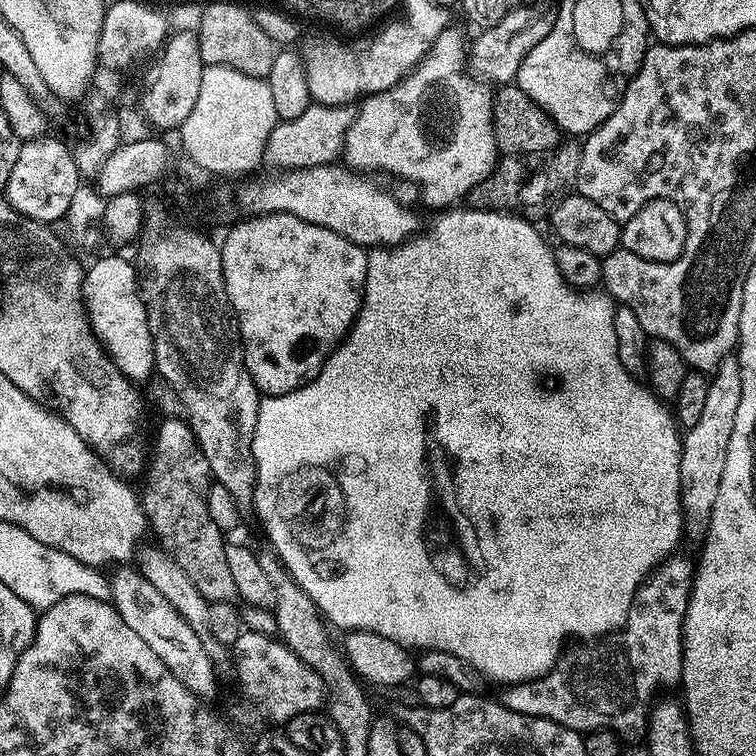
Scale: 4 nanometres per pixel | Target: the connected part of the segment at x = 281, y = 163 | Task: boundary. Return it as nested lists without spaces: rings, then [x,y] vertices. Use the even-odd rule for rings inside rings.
[[[314,102],[299,118],[279,121],[265,148],[267,163],[272,163],[271,167],[276,170],[333,163],[344,149],[344,135],[352,125],[353,115],[351,107]]]

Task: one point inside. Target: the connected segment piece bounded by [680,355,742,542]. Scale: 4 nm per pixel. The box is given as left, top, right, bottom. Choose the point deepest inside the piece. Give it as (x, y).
(703, 449)

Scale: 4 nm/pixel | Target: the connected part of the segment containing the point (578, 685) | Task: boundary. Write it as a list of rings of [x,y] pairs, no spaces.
[[[680,555],[669,556],[644,577],[639,590],[634,594],[634,602],[630,606],[630,614],[626,618],[624,627],[591,642],[577,643],[580,644],[577,648],[569,647],[561,651],[556,665],[539,680],[511,685],[505,691],[508,693],[502,696],[503,704],[518,714],[544,716],[581,734],[594,732],[597,728],[608,728],[621,738],[643,737],[648,731],[648,717],[652,714],[654,701],[657,699],[655,696],[659,694],[660,688],[681,687],[684,615],[692,593],[694,564],[691,559],[688,561],[686,557]]]

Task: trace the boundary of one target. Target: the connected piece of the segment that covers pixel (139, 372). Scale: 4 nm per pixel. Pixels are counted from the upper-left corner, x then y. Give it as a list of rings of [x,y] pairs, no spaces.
[[[104,256],[92,270],[89,269],[83,288],[94,332],[105,344],[117,367],[134,382],[153,375],[156,351],[152,345],[148,310],[140,291],[137,265],[120,256]]]

